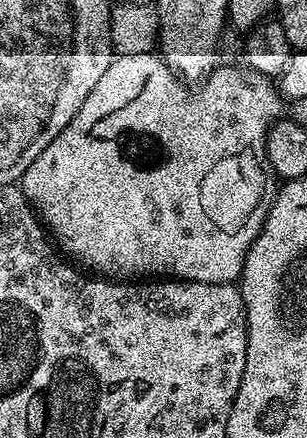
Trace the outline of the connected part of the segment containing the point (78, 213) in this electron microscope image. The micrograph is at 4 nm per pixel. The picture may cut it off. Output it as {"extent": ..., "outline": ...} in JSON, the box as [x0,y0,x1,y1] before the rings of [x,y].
{"extent":[21,52,285,285],"outline":[[[158,52],[118,55],[112,60],[109,71],[105,71],[97,87],[89,91],[89,99],[81,103],[81,111],[77,111],[77,115],[73,115],[71,122],[59,132],[57,139],[53,139],[53,143],[49,143],[49,147],[45,147],[45,151],[41,151],[41,155],[37,155],[33,163],[29,163],[21,178],[21,188],[27,197],[27,204],[35,210],[40,222],[46,226],[58,248],[68,258],[74,259],[80,266],[88,265],[92,274],[103,279],[139,279],[142,278],[139,277],[142,273],[159,273],[155,275],[214,285],[238,282],[243,275],[243,264],[249,247],[263,230],[265,219],[275,202],[277,178],[271,172],[271,164],[267,158],[267,133],[282,114],[279,112],[285,106],[285,101],[278,88],[267,93],[267,87],[273,84],[272,78],[262,77],[243,67],[234,69],[231,65],[225,65],[215,68],[202,84],[191,88],[168,67]]]}

